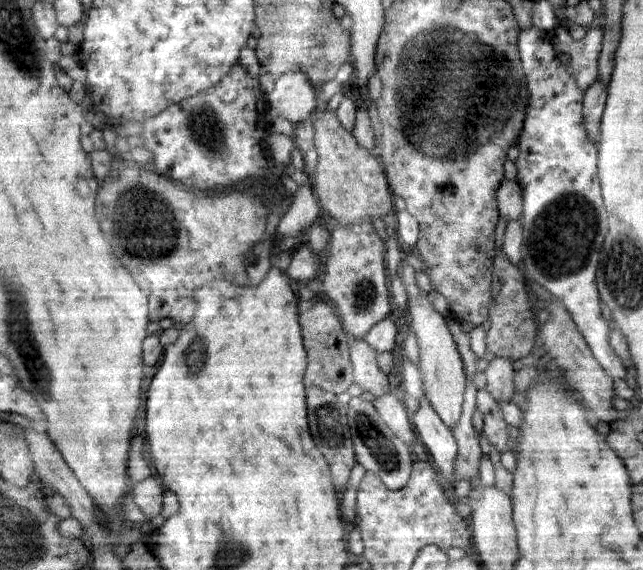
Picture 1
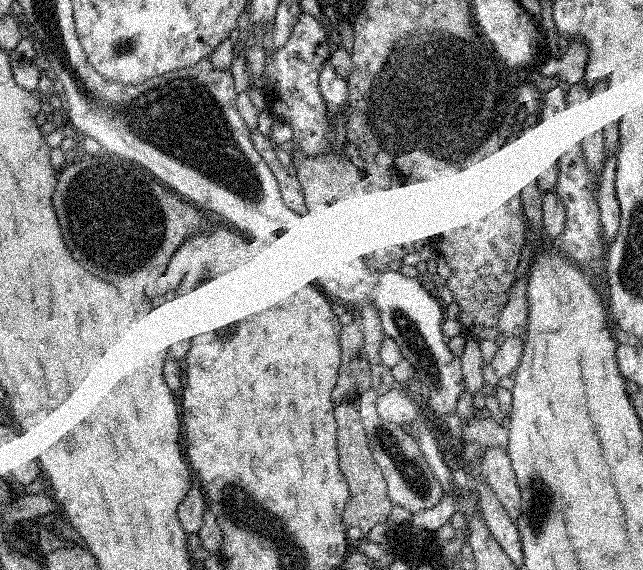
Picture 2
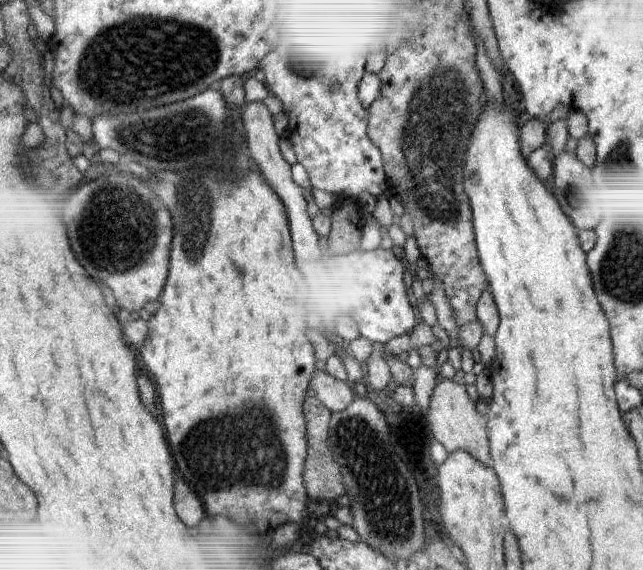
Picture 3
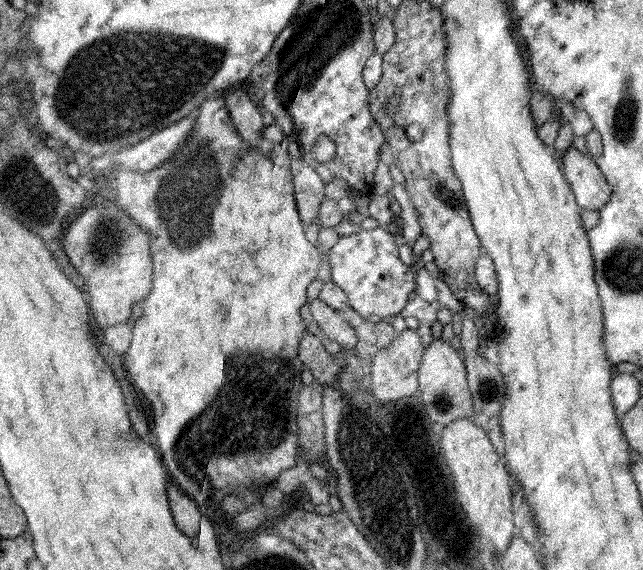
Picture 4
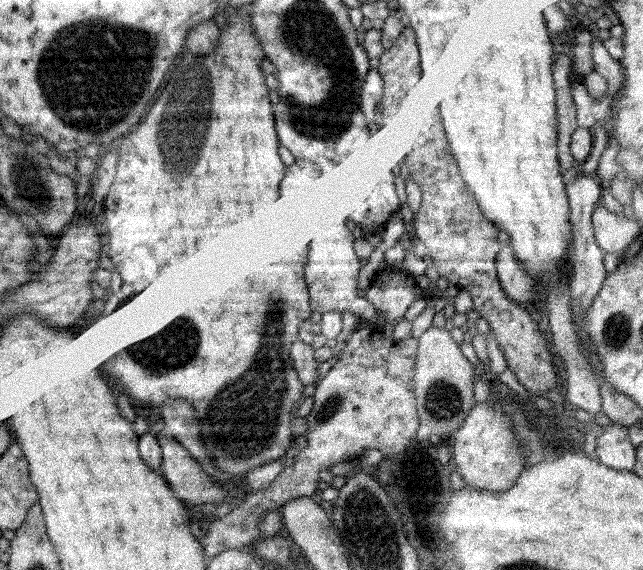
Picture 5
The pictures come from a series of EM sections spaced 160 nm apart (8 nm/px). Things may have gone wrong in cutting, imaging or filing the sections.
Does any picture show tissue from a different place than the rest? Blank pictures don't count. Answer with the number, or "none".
none

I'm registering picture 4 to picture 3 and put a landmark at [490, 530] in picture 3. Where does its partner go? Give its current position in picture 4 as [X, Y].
[493, 514]

